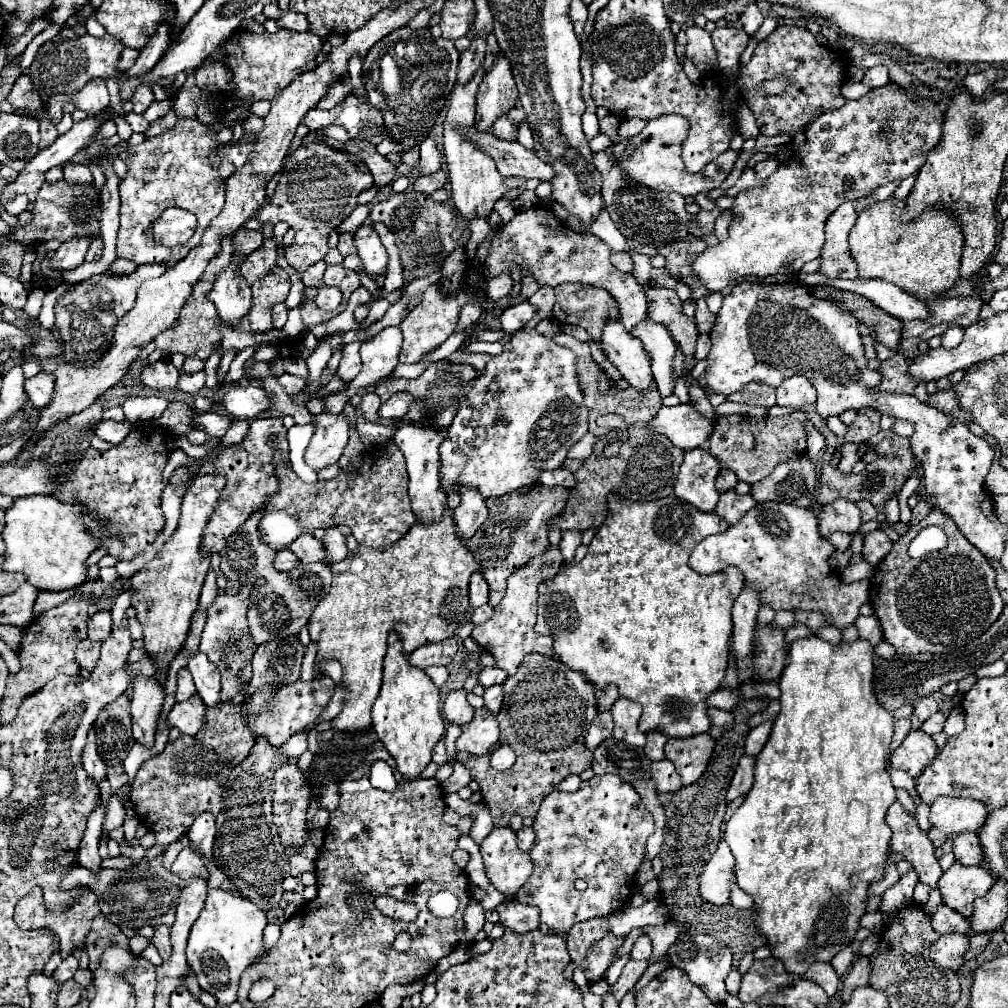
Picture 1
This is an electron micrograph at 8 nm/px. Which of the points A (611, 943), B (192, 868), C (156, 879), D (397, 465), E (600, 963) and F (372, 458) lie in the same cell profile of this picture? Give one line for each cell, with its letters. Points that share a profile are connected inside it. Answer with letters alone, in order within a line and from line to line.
A E
B
C
D F

